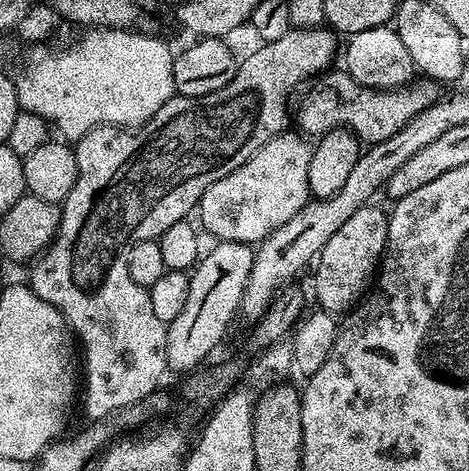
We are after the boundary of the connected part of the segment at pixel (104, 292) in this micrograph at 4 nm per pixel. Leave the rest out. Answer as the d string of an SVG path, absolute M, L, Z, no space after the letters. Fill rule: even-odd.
M294 27L286 35L282 35L282 39L257 44L257 49L245 61L243 58L237 64L234 79L230 79L230 83L226 83L226 87L201 97L182 97L179 95L171 97L165 105L158 107L158 111L150 120L139 127L98 125L75 142L74 148L78 159L78 179L74 179L74 188L71 189L70 195L66 195L66 199L62 202L59 234L54 238L52 244L44 250L42 256L31 262L32 281L30 280L30 288L34 290L37 297L46 299L46 303L58 307L58 311L68 320L68 325L72 328L79 344L82 346L82 369L83 372L84 369L88 372L88 382L85 385L83 382L82 385L82 401L84 397L84 413L89 417L87 419L89 422L103 422L108 419L104 417L110 416L111 413L117 412L116 414L119 414L121 411L130 408L131 405L138 405L140 402L145 401L149 395L161 388L160 380L163 379L164 373L169 372L168 360L166 359L168 326L165 321L158 319L158 315L154 315L154 306L150 304L150 295L147 289L138 287L138 283L134 283L134 279L130 279L130 263L128 262L130 259L130 247L134 247L134 243L155 241L162 235L162 231L166 231L166 227L185 220L189 216L188 212L191 209L193 212L199 206L202 195L211 185L218 183L218 179L230 175L238 167L242 167L271 137L276 137L279 133L285 132L287 125L284 124L290 121L288 96L295 91L296 85L302 84L301 86L303 86L305 83L311 82L331 66L328 64L336 57L336 40L338 40L337 34L328 27L317 27L315 29L298 29ZM312 41L314 44L321 45L324 48L324 54L320 54L316 49L311 49Z

